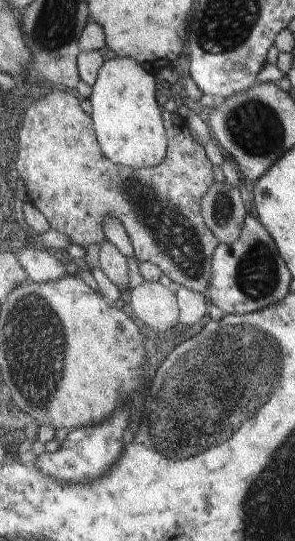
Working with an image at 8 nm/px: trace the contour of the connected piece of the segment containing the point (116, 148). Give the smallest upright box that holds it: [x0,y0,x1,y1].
[90,57,169,168]

